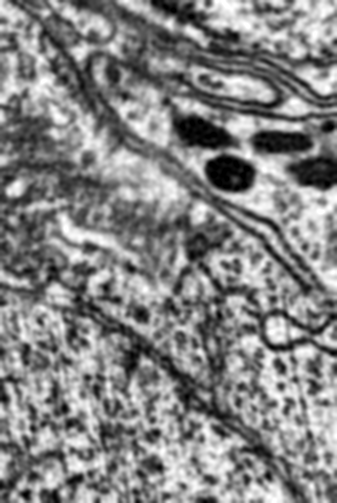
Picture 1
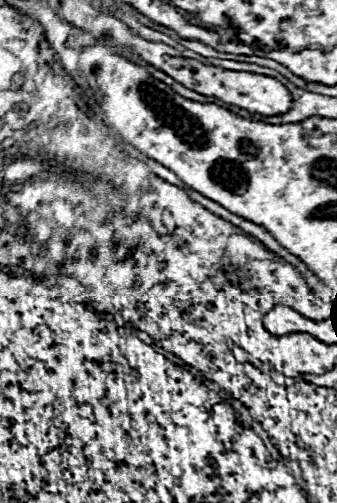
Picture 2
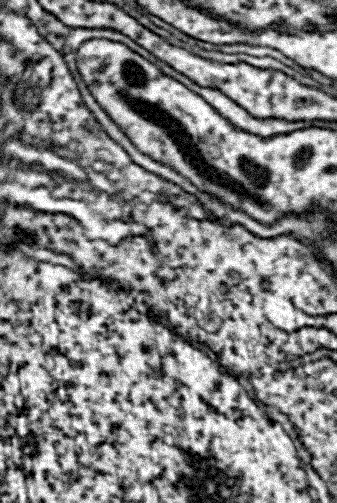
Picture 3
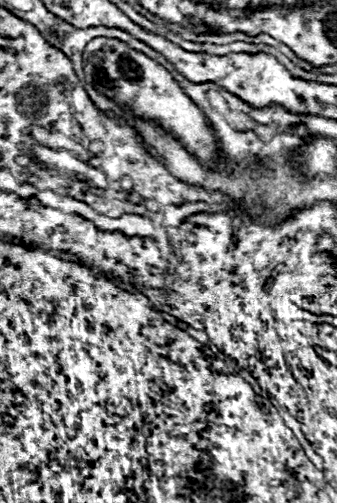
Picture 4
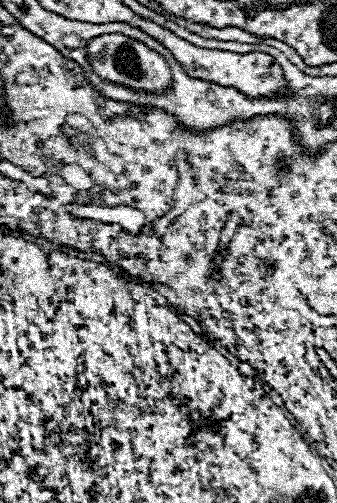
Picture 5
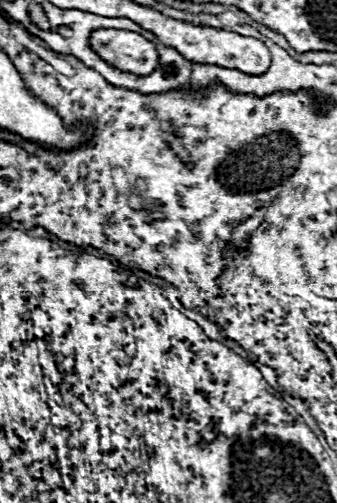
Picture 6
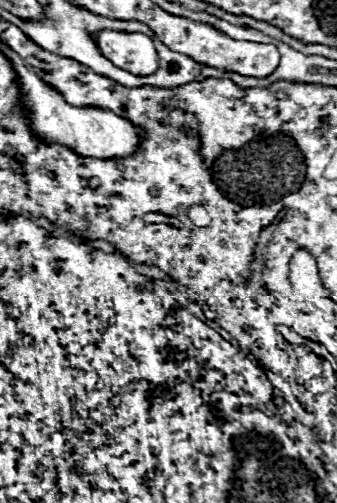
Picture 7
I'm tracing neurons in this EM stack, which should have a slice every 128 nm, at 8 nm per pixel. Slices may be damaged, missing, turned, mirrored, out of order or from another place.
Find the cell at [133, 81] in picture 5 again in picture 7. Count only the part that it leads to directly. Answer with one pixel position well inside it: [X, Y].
[134, 52]

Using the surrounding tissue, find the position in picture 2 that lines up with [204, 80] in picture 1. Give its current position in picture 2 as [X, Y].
[208, 83]

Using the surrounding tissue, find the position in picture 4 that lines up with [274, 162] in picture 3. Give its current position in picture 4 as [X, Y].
[280, 166]

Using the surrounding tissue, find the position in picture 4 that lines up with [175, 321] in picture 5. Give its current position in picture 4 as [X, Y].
[179, 326]

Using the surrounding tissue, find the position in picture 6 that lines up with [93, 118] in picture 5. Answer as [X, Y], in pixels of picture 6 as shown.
[82, 113]

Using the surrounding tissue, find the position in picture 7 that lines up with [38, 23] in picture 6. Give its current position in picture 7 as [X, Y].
[47, 33]

